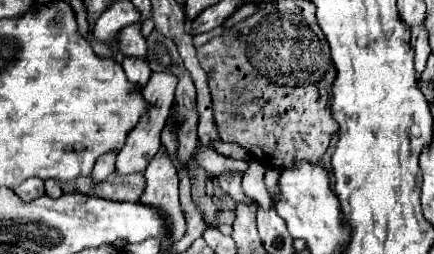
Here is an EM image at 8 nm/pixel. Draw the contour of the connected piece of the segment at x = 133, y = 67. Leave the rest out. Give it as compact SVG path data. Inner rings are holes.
M124 58L122 68L124 68L128 80L132 84L136 84L138 88L144 88L146 82L148 82L148 78L150 78L150 74L152 74L148 62L142 60L142 58Z

